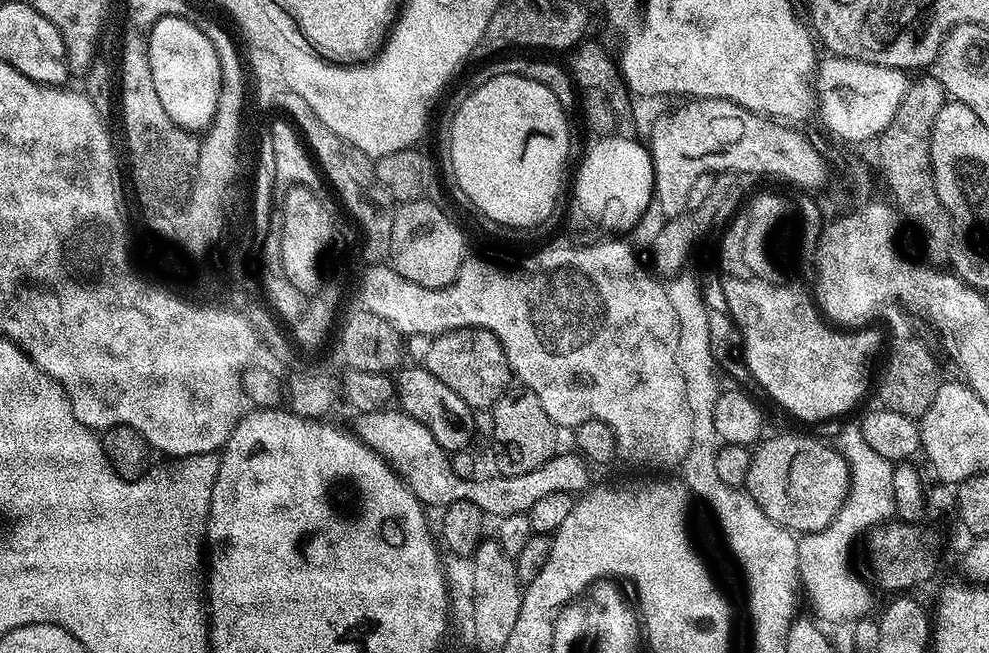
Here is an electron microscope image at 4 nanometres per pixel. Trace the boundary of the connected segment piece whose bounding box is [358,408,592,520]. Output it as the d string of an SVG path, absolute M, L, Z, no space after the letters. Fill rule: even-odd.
M383 408L363 413L360 417L360 438L374 448L408 482L408 487L425 507L445 508L454 502L469 500L489 517L504 519L510 514L528 512L535 502L545 495L570 493L573 496L585 493L590 487L591 467L579 453L558 452L539 468L526 474L480 476L464 478L453 472L449 453L438 446L434 436L422 422L410 418L402 410Z

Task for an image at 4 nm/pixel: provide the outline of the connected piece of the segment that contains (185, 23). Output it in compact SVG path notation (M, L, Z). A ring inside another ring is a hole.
M170 16L153 26L148 42L150 74L166 114L170 114L170 118L183 128L207 129L213 121L220 92L219 58L210 39L191 19Z

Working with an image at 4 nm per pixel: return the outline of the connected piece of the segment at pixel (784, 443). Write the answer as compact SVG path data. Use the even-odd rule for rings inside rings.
M796 432L770 436L751 453L749 472L743 482L747 495L758 502L770 522L789 532L820 532L830 526L848 496L850 471L844 455L839 447L831 448L812 436L799 436Z

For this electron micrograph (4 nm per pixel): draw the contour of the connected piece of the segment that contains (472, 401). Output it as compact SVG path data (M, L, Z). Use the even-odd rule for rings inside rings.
M459 328L453 332L443 332L435 337L428 348L428 357L422 360L423 367L438 378L438 382L446 382L462 402L466 402L473 410L491 409L498 402L502 393L508 391L513 379L512 367L508 365L506 350L502 350L502 342L490 330L481 328Z

